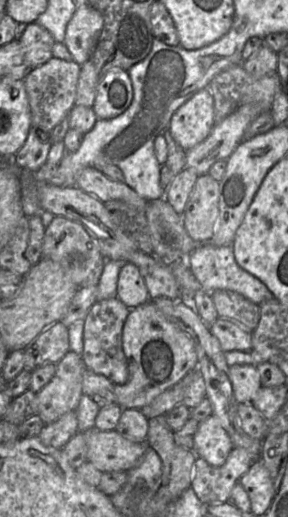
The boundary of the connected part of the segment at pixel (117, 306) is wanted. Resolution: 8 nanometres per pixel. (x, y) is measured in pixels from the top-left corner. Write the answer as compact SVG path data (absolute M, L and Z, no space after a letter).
M118 298L103 299L92 305L83 320L83 352L81 357L86 369L105 376L116 385L125 384L129 379L122 339L124 323L129 312L130 309Z

